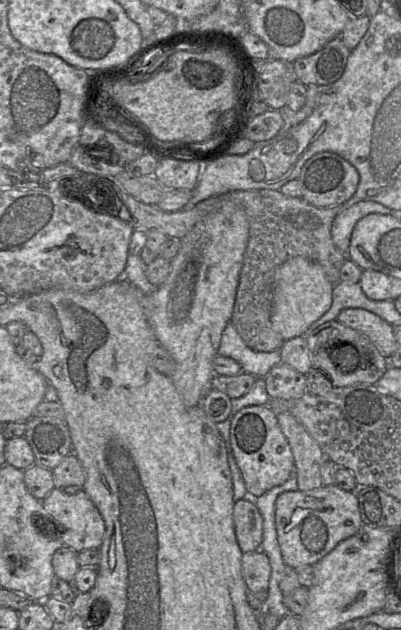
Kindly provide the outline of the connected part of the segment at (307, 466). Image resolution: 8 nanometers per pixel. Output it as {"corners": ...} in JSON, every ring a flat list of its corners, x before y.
{"corners":[[287,412,280,413,277,415,277,421,293,453,298,489,309,491,321,487,323,484,320,467,325,460,330,459,326,457,318,443,293,415]]}

